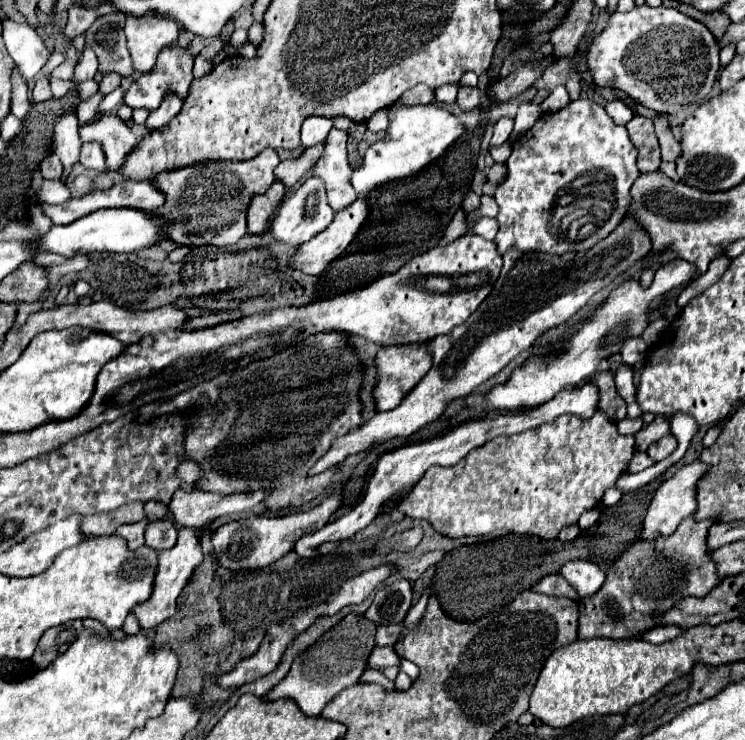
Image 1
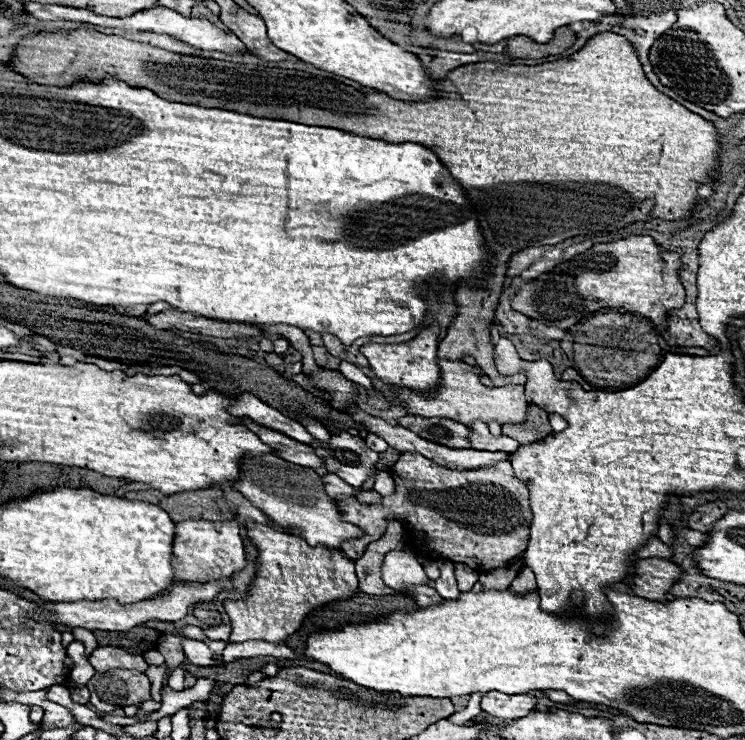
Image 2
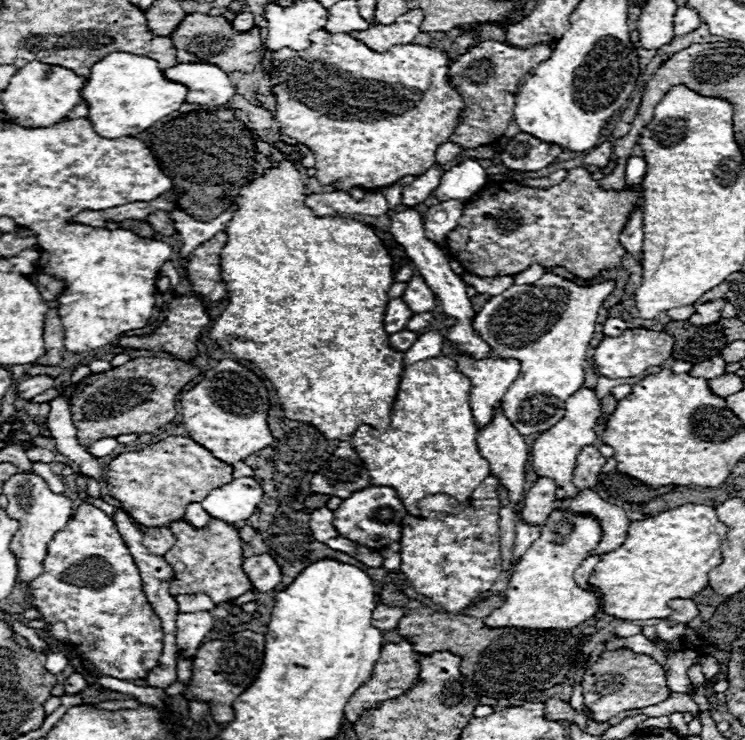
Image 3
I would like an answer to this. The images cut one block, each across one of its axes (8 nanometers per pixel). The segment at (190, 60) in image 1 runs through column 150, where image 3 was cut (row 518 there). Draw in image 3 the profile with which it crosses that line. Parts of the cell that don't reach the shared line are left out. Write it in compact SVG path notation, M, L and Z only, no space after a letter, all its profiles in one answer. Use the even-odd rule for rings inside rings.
M82 502L66 528L50 540L42 564L44 572L28 584L26 596L46 624L42 630L54 640L70 644L100 676L126 682L146 678L162 654L162 626L146 600L140 572L114 530L112 518Z

